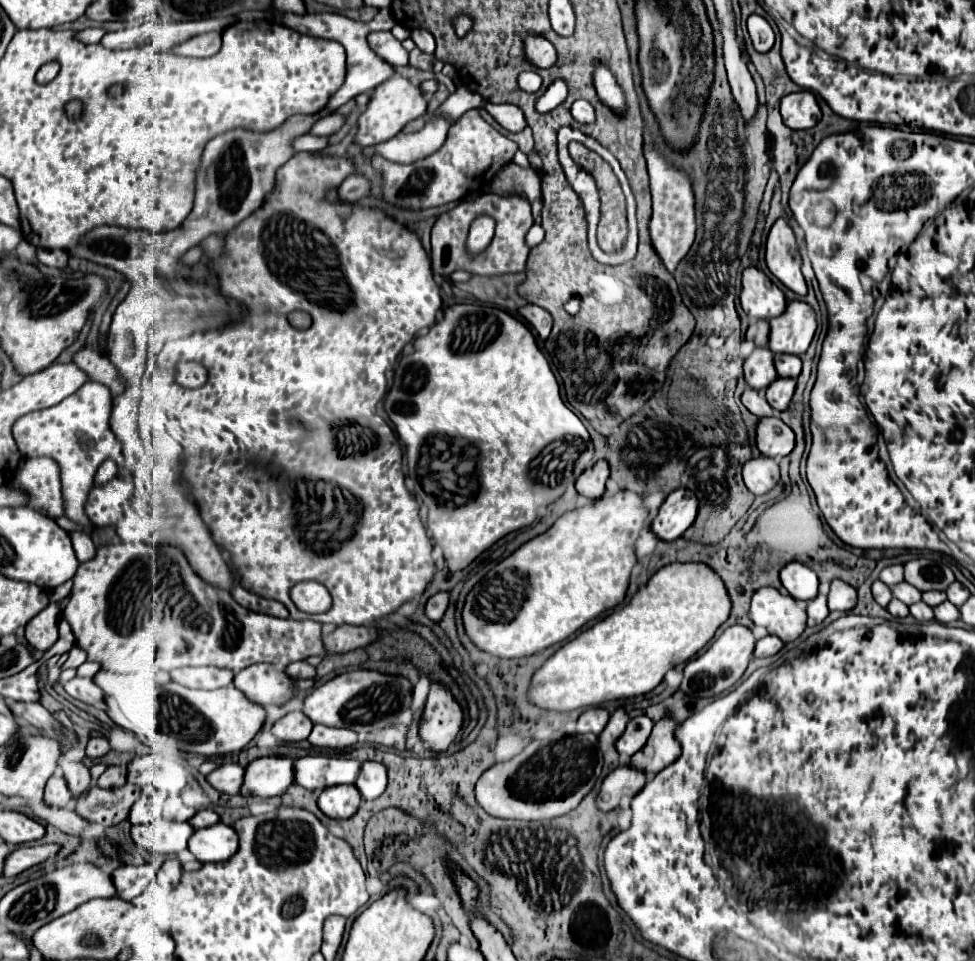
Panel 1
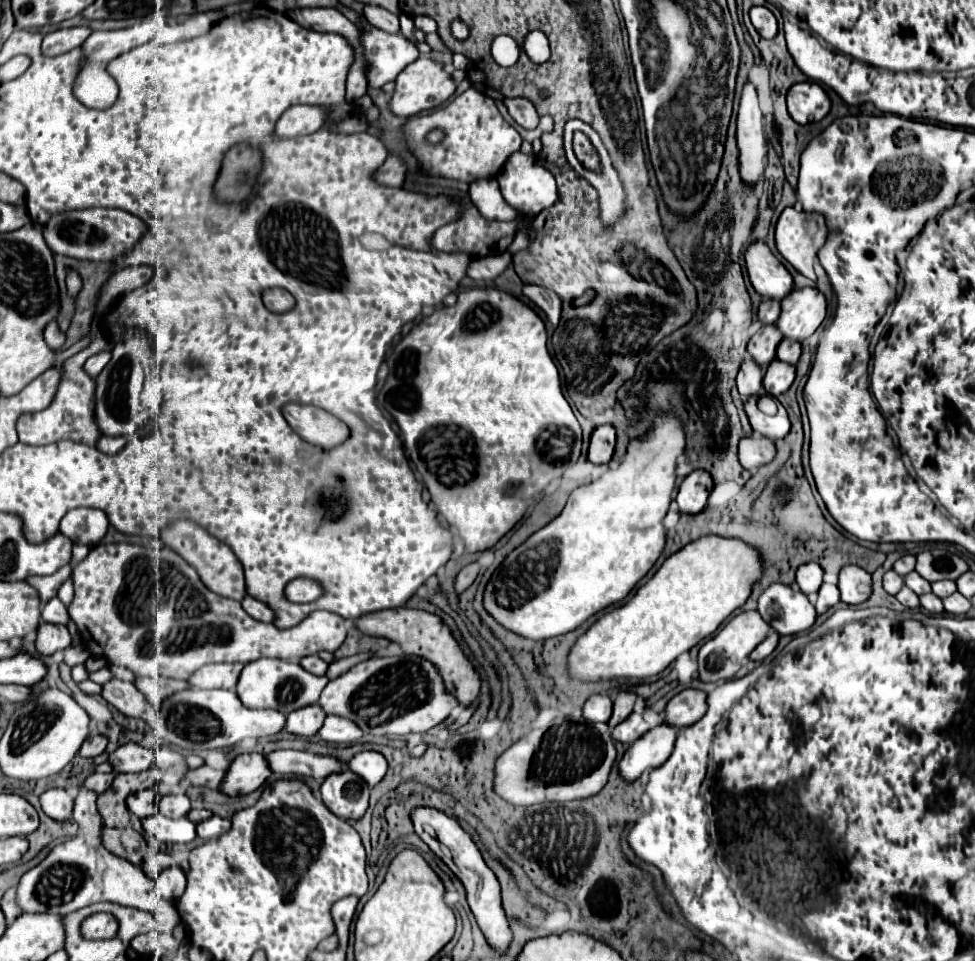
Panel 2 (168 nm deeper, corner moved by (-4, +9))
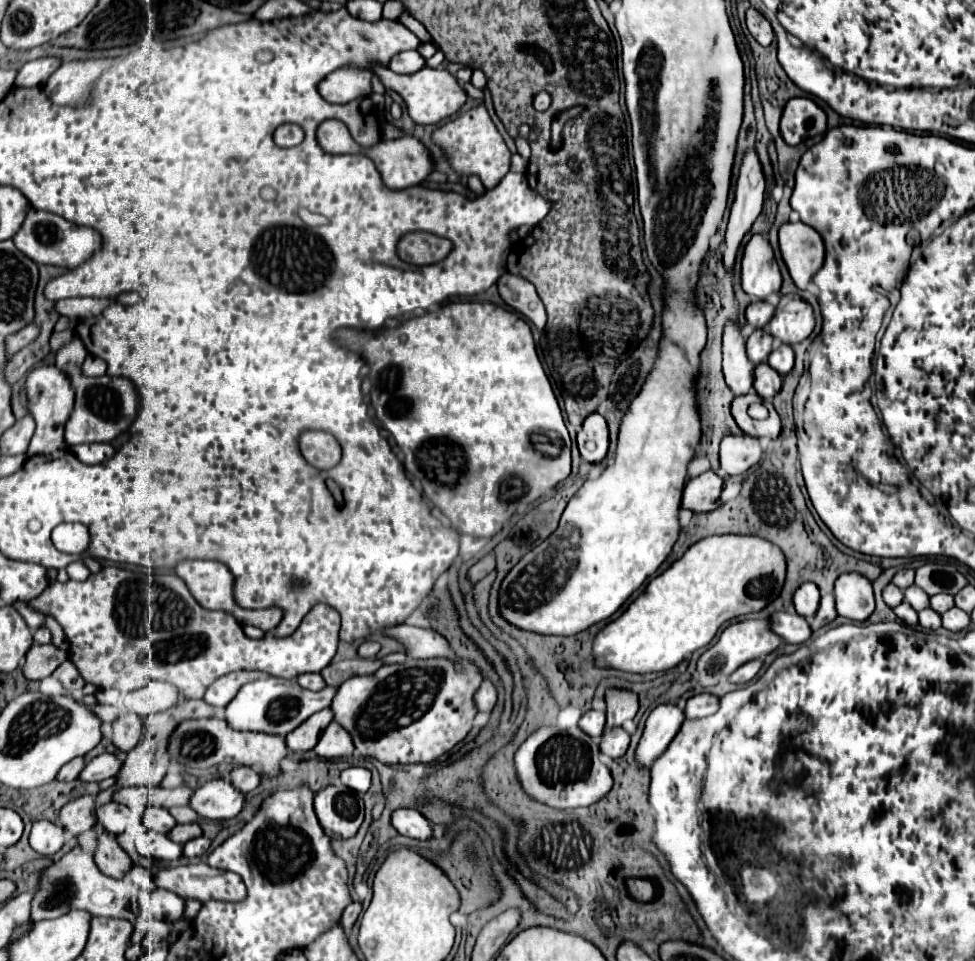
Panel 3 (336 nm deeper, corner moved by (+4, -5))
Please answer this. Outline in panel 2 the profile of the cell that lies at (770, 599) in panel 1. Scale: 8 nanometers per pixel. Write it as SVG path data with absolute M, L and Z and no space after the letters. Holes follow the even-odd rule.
M776 583L770 585L758 599L758 613L768 621L768 625L772 625L780 635L796 635L802 631L808 631L814 621L816 621L816 609L814 605L808 601L806 595L802 595L800 591L792 591L788 585Z

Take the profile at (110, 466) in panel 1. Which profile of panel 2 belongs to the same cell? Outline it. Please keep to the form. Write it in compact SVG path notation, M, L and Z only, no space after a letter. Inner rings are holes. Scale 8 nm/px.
M100 437L100 441L96 441L96 449L102 451L102 453L108 453L108 455L114 455L118 453L122 447L126 445L126 439L124 437Z

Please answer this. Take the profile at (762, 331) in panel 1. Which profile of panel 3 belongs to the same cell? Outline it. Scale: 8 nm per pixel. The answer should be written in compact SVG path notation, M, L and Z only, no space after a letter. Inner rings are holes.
M754 301L748 309L746 309L746 321L754 327L754 329L764 329L770 319L774 315L774 307L766 301Z

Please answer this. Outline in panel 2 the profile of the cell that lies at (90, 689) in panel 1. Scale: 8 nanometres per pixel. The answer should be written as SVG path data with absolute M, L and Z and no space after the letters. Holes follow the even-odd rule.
M112 679L104 685L102 697L126 717L140 717L146 711L146 699L132 683Z

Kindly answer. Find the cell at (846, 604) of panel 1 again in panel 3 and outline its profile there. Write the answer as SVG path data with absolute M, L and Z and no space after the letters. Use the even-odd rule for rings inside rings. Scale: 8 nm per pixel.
M844 573L834 585L836 611L852 621L866 621L874 611L872 583L858 573Z

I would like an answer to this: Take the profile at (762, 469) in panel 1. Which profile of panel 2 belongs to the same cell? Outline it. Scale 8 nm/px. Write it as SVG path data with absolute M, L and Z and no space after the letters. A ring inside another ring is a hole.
M750 435L750 437L742 437L742 441L738 443L738 459L740 465L744 469L748 469L750 473L756 473L756 469L764 463L770 463L776 455L776 447L774 441L770 441L768 437L762 435Z

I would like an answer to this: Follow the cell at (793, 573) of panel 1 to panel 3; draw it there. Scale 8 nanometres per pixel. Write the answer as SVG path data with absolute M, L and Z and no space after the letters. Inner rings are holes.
M802 583L794 593L796 611L802 617L814 615L814 611L818 609L818 601L820 601L820 595L818 595L818 587L814 583Z

